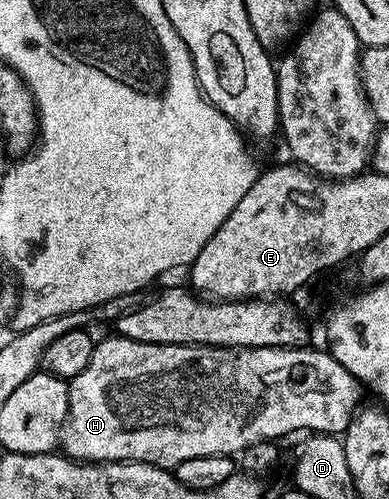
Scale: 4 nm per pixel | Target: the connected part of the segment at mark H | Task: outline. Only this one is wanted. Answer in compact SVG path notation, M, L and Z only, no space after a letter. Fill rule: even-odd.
M112 334L109 340L104 340L95 345L92 349L92 357L86 366L86 370L82 370L82 374L78 374L68 386L68 421L64 423L64 430L60 433L60 444L62 445L63 455L70 456L74 460L81 462L95 462L105 464L106 462L122 462L123 460L133 460L134 462L142 462L143 464L153 464L159 468L174 470L182 462L186 462L189 458L206 458L207 456L230 456L235 457L244 451L245 448L254 446L263 440L273 442L279 441L279 436L288 436L291 432L300 432L303 428L309 428L307 431L312 434L343 434L348 429L348 423L352 421L352 416L361 407L360 392L362 393L362 385L347 372L347 370L338 363L327 350L320 352L313 346L301 346L298 348L211 348L210 346L202 346L201 344L147 344L146 342L134 342L130 338L119 334Z

